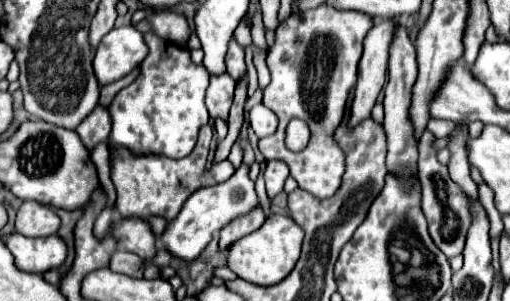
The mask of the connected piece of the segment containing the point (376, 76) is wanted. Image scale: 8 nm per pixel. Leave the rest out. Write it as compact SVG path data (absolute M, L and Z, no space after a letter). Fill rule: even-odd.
M381 20L371 28L363 42L363 58L359 62L359 80L355 86L355 98L351 104L351 116L347 126L355 128L359 122L371 118L375 100L385 84L387 74L387 48L391 32L397 20Z

